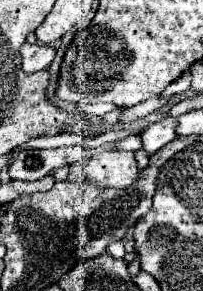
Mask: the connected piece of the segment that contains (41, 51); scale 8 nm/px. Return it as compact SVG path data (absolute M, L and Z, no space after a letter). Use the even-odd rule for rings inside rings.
M23 43L21 57L23 57L23 69L27 73L35 73L35 71L49 67L49 63L55 57L55 49L49 45L43 45L43 43L35 43L35 45Z

